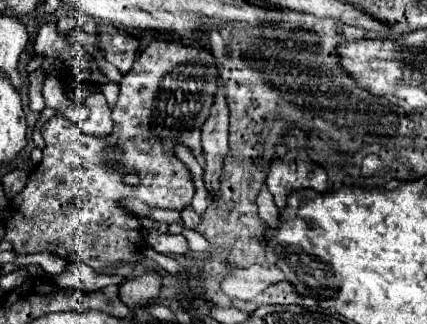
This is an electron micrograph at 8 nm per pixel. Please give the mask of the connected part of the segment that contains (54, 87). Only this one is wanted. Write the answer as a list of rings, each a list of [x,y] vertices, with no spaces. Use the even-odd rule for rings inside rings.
[[[48,74],[44,80],[44,88],[42,88],[46,106],[58,108],[58,112],[64,112],[64,104],[70,104],[70,98],[64,94],[62,90],[62,80],[58,74]]]

